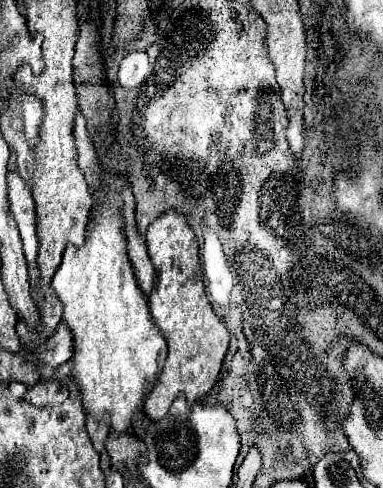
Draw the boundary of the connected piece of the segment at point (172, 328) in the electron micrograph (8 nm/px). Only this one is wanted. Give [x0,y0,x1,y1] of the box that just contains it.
[143,209,231,421]

